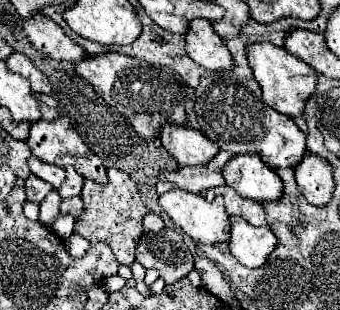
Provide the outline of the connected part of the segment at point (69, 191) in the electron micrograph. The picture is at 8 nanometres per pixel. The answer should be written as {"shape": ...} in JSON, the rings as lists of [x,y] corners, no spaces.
{"shape":[[[66,168],[66,180],[64,180],[64,184],[58,188],[58,192],[60,192],[60,196],[64,196],[64,198],[68,198],[68,196],[80,196],[82,184],[84,184],[84,178],[82,178],[74,168]]]}

